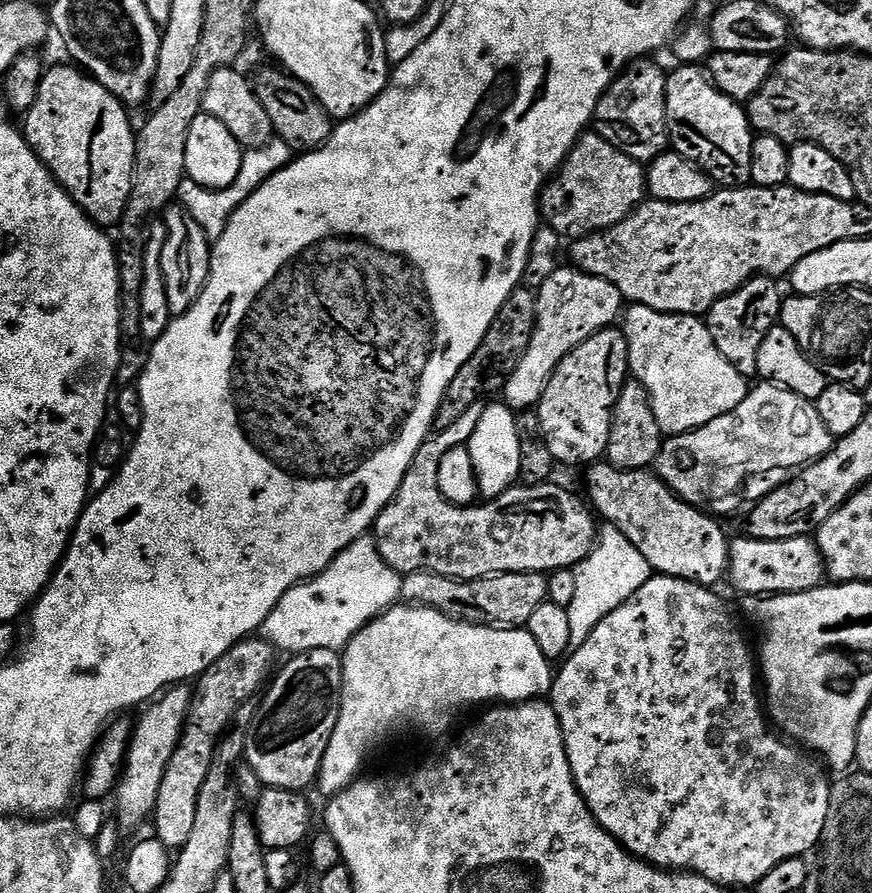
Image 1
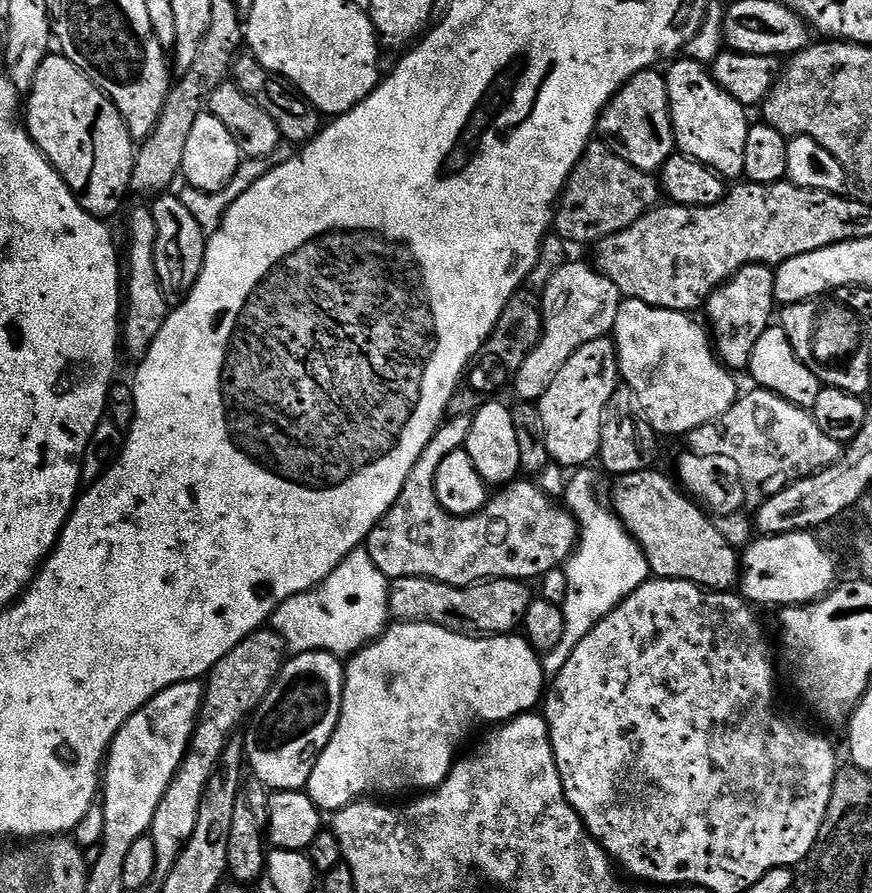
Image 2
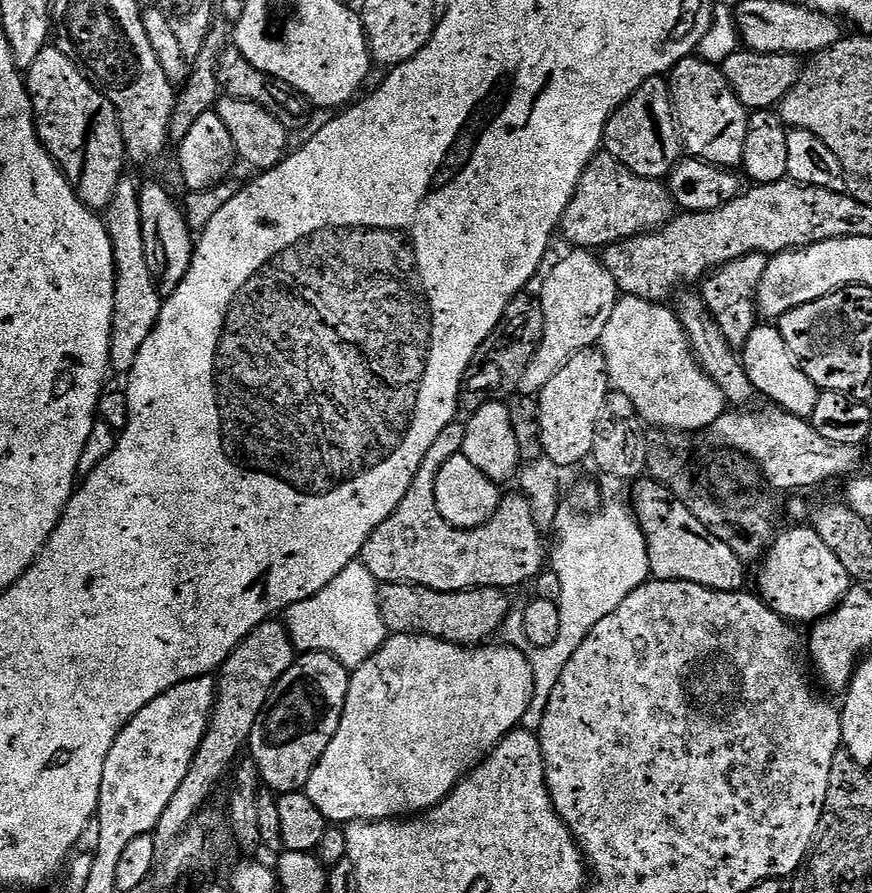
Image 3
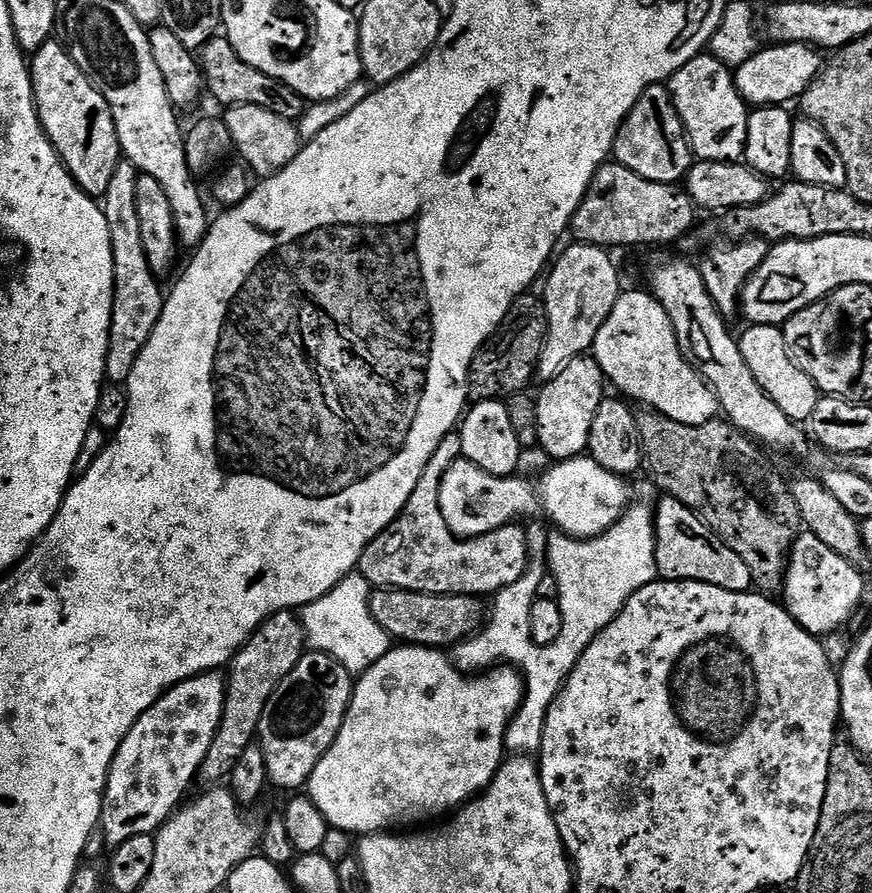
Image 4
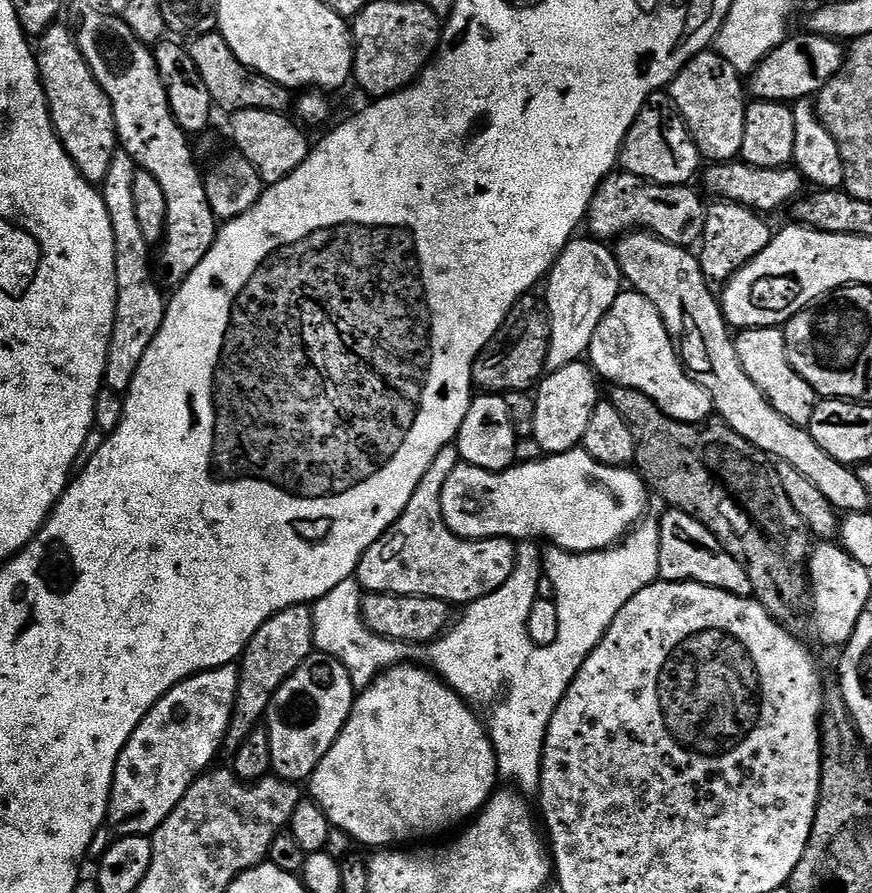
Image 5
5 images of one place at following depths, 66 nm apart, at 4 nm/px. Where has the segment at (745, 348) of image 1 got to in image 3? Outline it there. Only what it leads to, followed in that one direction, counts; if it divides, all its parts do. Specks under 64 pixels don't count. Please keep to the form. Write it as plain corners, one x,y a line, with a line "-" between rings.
763,252
746,254
734,262
723,264
703,281
704,307
712,316
716,317
716,325
720,327
726,342
734,350
742,350
746,346
750,334
754,334
754,330
758,326
756,291
760,289
768,262
769,257

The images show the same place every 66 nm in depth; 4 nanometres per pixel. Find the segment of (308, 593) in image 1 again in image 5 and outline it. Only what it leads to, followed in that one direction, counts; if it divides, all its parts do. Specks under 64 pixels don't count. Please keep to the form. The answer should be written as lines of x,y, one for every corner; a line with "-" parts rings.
355,579
344,580
338,586
334,586
330,594
315,601
312,608
315,651
342,662
342,666
346,666
346,674
350,674
352,687
357,690
370,687
377,676
387,668
411,661
414,652
413,645
401,644
398,640
387,640
368,629
360,613
361,595
362,589

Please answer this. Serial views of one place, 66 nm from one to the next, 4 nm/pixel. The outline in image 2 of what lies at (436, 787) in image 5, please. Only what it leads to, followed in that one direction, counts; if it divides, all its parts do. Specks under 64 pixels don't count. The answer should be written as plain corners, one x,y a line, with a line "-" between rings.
421,620
389,623
377,640
367,644
362,651
356,653
355,656
347,661
344,674
344,697
342,698
342,710
338,718
338,726
326,746
326,750
322,750
322,754
310,774
306,789
308,797
325,813
335,814
340,809
355,804
357,800
388,798
384,796
396,796
399,792
420,794
425,790
436,788
450,774
453,764
458,759
456,751
463,746
464,739
475,730
476,724
484,723
488,724
487,726
506,724
509,720
514,719
515,716
523,716
524,713
533,711
541,703
545,692
546,677
541,657
523,635
489,636
487,634
465,634
455,632
449,628
443,628
437,624
427,624

